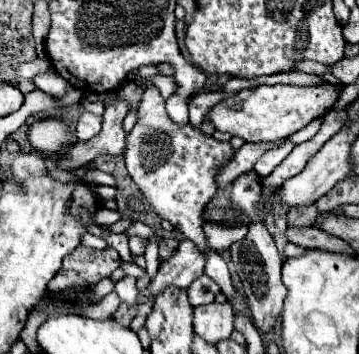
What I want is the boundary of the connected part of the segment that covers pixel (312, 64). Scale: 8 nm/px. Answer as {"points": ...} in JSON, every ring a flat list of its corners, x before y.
{"points":[[303,61,299,65,299,71,307,71,307,73,313,73,313,75,325,75,325,73,331,73,331,67,321,65,317,61]]}

